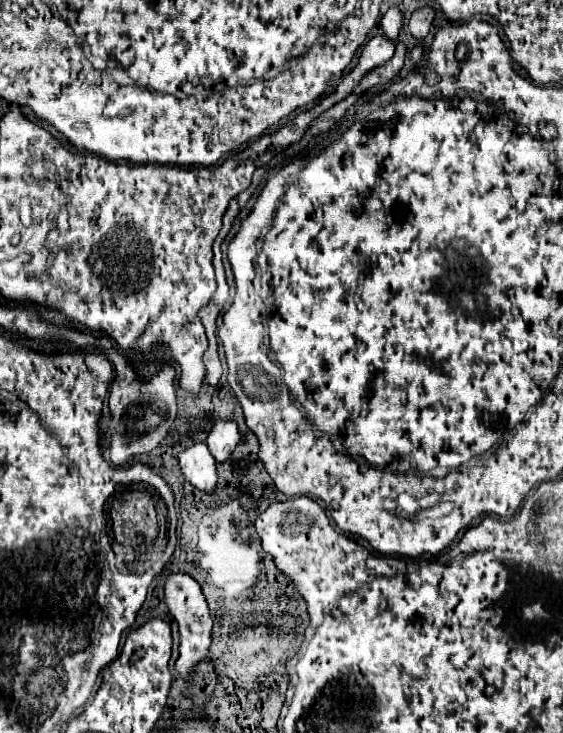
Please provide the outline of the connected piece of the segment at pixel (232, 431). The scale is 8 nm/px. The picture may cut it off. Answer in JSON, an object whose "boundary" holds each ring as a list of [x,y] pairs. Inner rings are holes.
{"boundary":[[[218,420],[212,424],[206,444],[210,454],[216,458],[216,462],[224,462],[240,442],[240,432],[236,422],[232,420]]]}

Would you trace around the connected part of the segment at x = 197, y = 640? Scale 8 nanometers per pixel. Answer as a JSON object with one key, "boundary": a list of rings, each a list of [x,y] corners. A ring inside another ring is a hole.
{"boundary":[[[170,574],[166,580],[166,606],[170,610],[170,614],[174,616],[174,620],[178,622],[178,630],[180,630],[180,646],[178,646],[178,660],[176,660],[176,670],[180,672],[182,678],[188,678],[188,672],[194,668],[196,662],[200,662],[210,646],[210,630],[212,630],[212,618],[208,612],[208,602],[200,590],[200,584],[188,576],[188,574]]]}

